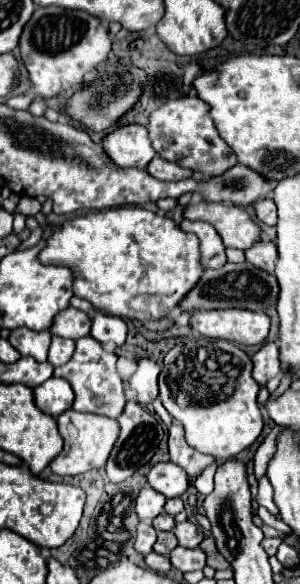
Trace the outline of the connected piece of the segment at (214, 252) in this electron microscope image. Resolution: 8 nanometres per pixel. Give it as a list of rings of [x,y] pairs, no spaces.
[[[182,220],[180,228],[184,232],[192,232],[198,236],[200,240],[200,262],[204,268],[220,268],[226,262],[226,254],[224,254],[224,244],[220,242],[220,236],[216,234],[216,230],[212,226],[208,226],[206,222],[188,222]]]

